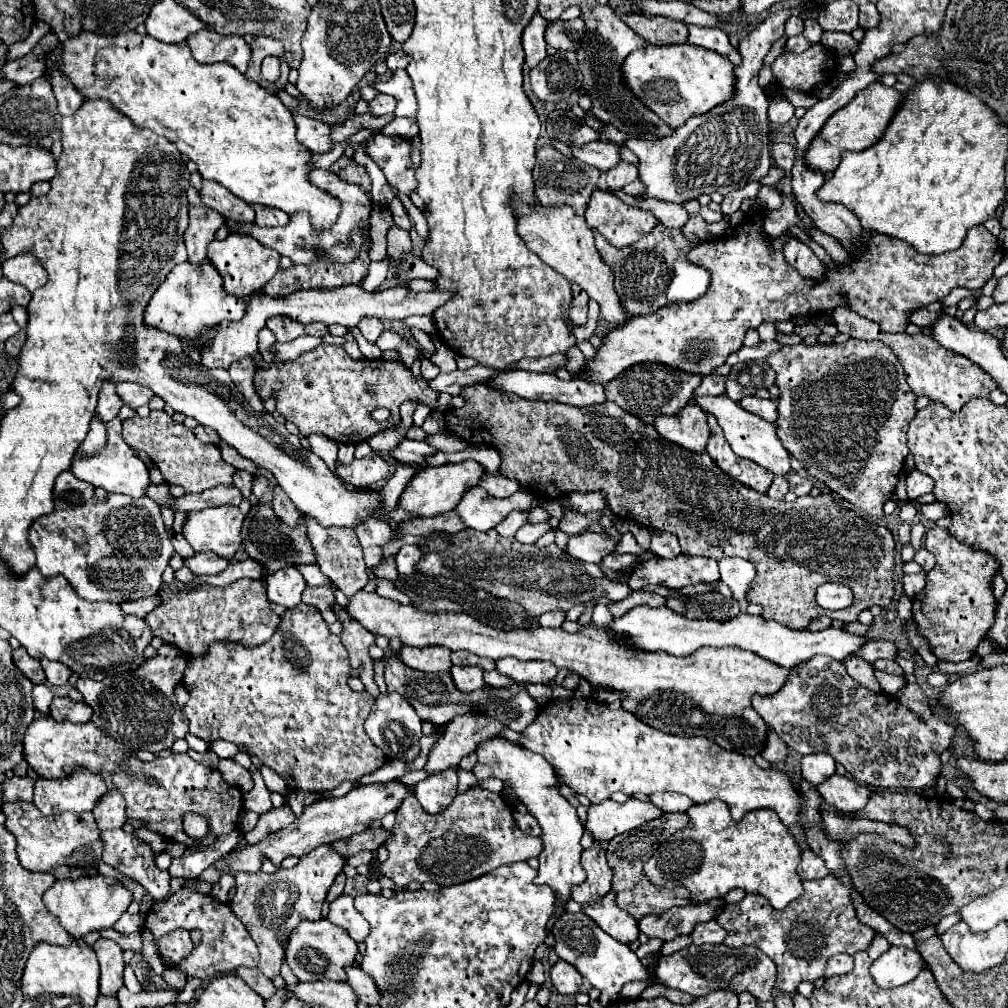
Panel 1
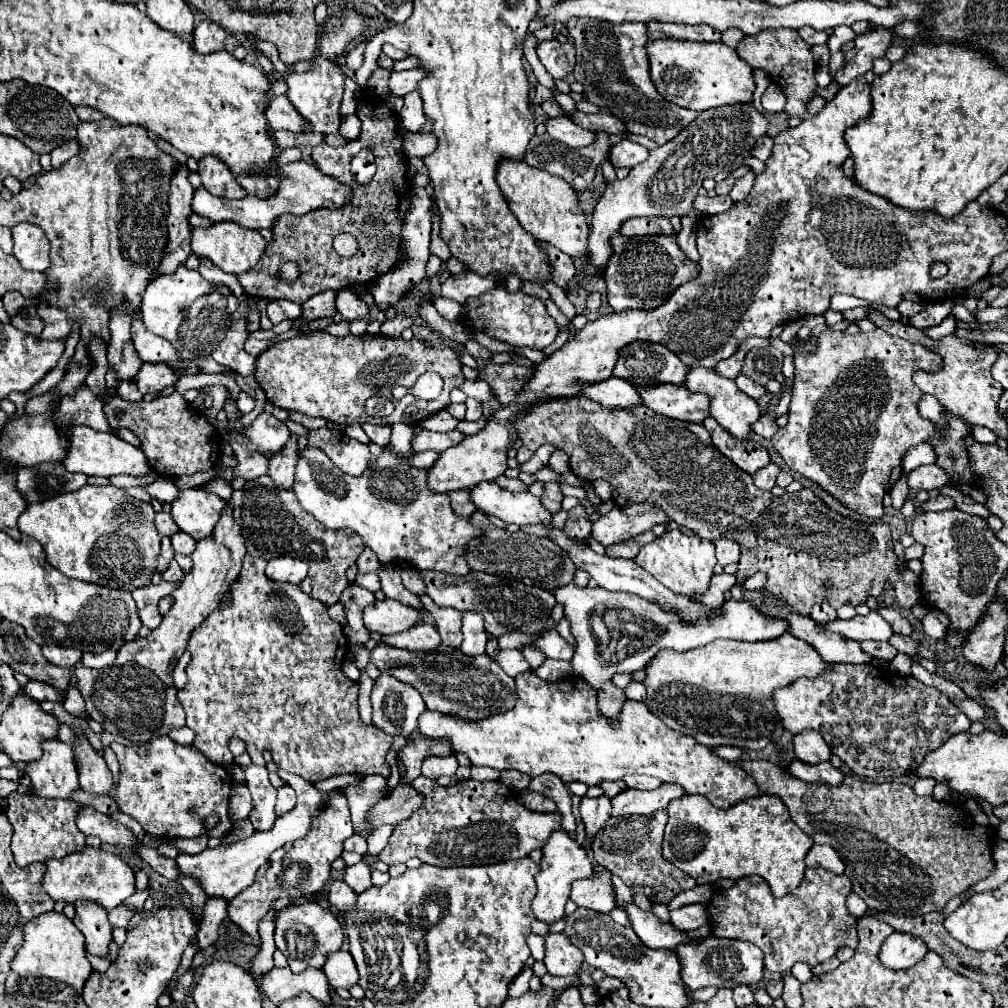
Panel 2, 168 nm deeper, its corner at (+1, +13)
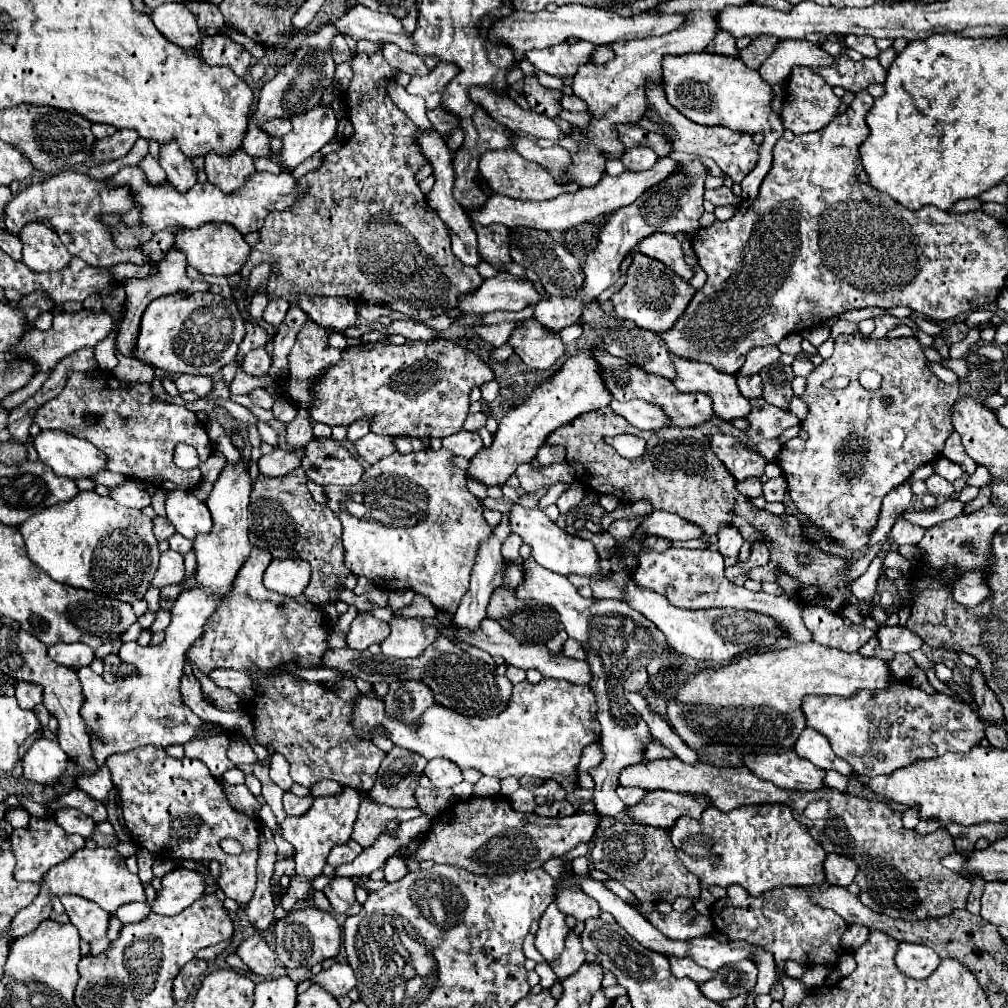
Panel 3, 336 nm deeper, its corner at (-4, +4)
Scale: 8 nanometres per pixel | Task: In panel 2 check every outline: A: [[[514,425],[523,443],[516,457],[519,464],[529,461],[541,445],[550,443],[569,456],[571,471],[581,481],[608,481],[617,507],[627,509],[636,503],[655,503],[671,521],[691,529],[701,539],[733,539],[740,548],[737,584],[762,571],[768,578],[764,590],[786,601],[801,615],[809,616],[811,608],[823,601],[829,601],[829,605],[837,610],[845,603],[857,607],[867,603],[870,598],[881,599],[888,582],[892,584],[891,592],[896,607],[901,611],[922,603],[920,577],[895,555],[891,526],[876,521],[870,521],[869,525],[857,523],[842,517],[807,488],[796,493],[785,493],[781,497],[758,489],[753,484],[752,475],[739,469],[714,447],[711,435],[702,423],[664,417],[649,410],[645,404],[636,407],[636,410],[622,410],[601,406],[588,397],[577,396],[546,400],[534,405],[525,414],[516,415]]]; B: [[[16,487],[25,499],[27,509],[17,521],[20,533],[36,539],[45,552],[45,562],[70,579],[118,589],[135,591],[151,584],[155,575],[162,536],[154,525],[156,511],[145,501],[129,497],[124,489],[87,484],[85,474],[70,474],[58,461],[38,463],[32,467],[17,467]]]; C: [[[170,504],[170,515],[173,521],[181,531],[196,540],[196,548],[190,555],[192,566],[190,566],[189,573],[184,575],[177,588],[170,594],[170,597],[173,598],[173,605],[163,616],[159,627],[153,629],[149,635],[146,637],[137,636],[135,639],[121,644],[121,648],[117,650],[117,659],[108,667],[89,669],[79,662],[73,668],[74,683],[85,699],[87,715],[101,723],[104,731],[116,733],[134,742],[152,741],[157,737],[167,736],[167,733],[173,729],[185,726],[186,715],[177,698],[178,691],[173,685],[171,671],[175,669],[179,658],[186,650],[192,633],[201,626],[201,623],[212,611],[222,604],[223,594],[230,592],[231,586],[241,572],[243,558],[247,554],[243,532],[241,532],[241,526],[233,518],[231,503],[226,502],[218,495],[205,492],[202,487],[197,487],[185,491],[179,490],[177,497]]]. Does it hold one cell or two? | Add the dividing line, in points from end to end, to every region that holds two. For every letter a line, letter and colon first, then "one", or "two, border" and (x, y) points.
A: one
B: two, border (87, 484), (75, 490), (60, 492), (51, 498), (45, 498), (28, 505)
C: two, border (226, 502), (220, 510), (212, 531), (205, 538), (196, 540)

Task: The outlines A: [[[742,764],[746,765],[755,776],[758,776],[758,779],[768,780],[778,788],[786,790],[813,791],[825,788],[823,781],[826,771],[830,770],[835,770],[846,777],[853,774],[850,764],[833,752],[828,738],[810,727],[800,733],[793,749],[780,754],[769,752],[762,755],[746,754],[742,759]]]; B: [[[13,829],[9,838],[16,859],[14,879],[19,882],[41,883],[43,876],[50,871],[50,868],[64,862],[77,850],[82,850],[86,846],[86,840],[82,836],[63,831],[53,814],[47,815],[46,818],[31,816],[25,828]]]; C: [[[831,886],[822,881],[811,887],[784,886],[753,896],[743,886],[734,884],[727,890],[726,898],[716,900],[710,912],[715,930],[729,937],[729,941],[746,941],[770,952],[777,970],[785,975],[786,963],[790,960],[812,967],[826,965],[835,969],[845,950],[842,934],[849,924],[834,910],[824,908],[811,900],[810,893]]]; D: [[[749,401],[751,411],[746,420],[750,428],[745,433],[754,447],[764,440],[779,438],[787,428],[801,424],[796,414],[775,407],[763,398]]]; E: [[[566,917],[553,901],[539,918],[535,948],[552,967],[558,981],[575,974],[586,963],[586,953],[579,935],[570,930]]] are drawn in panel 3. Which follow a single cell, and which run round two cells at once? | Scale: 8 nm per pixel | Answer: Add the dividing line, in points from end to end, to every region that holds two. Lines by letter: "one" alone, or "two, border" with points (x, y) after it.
A: two, border (793, 748), (801, 757), (825, 771)
B: one
C: one
D: one
E: two, border (571, 931), (565, 937), (563, 949), (557, 958), (549, 963)

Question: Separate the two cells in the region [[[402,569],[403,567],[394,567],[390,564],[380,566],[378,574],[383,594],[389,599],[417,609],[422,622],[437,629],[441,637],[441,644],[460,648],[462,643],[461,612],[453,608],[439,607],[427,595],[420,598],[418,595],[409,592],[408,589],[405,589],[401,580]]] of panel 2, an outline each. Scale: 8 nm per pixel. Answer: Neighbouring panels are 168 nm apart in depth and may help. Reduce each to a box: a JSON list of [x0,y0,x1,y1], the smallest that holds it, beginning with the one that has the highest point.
[[378,564,436,628],[421,595,462,648]]

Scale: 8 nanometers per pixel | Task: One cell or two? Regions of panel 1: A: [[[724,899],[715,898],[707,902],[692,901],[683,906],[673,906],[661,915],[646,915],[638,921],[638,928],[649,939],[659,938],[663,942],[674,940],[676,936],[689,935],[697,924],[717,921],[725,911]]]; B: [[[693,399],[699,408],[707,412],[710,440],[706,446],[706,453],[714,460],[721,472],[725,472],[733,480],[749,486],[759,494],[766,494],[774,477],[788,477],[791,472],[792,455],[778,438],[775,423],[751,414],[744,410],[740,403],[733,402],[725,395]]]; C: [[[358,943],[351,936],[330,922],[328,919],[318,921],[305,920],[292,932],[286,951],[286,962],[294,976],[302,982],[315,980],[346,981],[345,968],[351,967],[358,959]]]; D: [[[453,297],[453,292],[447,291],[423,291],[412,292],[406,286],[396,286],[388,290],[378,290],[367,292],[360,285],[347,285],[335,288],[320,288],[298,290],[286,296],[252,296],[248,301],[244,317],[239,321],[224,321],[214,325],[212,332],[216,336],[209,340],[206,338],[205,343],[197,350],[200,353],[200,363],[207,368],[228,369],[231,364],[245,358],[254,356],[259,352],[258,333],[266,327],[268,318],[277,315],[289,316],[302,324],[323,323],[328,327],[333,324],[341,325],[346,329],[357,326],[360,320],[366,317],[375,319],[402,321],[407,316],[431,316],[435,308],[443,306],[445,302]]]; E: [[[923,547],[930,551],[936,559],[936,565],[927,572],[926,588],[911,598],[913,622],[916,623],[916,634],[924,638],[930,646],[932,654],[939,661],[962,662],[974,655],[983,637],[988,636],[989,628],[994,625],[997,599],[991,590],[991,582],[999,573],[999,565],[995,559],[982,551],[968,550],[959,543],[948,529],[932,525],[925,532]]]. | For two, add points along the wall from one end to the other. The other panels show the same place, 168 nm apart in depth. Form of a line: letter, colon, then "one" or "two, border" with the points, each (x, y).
A: one
B: two, border (707, 413), (714, 417), (726, 442), (737, 455), (751, 459), (774, 476)
C: one
D: one
E: one

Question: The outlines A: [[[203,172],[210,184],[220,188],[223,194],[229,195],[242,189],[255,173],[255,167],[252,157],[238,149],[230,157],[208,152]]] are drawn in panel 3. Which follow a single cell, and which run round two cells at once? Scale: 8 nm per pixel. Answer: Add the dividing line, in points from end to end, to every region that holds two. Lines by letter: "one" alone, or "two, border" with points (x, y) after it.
A: one

